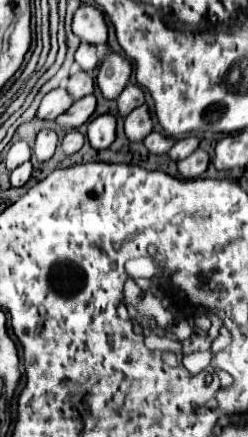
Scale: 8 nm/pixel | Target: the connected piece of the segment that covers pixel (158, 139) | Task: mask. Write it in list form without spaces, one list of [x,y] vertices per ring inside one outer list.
[[[151,132],[151,134],[143,140],[143,144],[145,144],[147,150],[153,152],[153,154],[165,154],[165,152],[169,152],[169,148],[175,144],[175,138],[163,136],[163,134],[159,134],[159,132]]]

